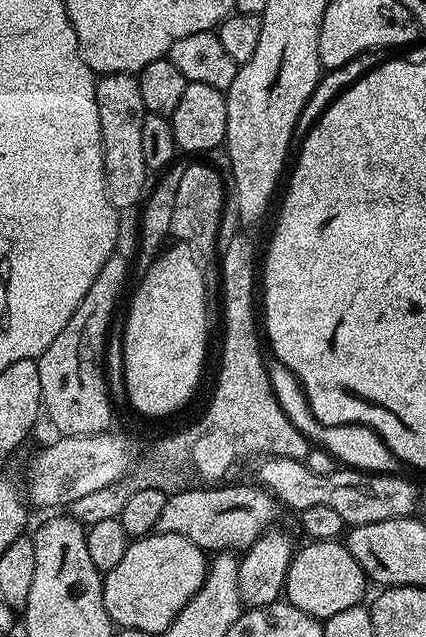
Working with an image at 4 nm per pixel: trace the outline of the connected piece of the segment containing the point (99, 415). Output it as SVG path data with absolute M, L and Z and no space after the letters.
M113 255L101 267L93 287L85 291L85 299L77 303L69 323L61 327L57 339L38 357L42 412L55 424L55 433L65 437L78 437L81 433L106 433L111 425L111 397L107 394L107 377L103 374L103 352L107 349L107 328L115 313L115 304L123 293L127 281L129 261Z

